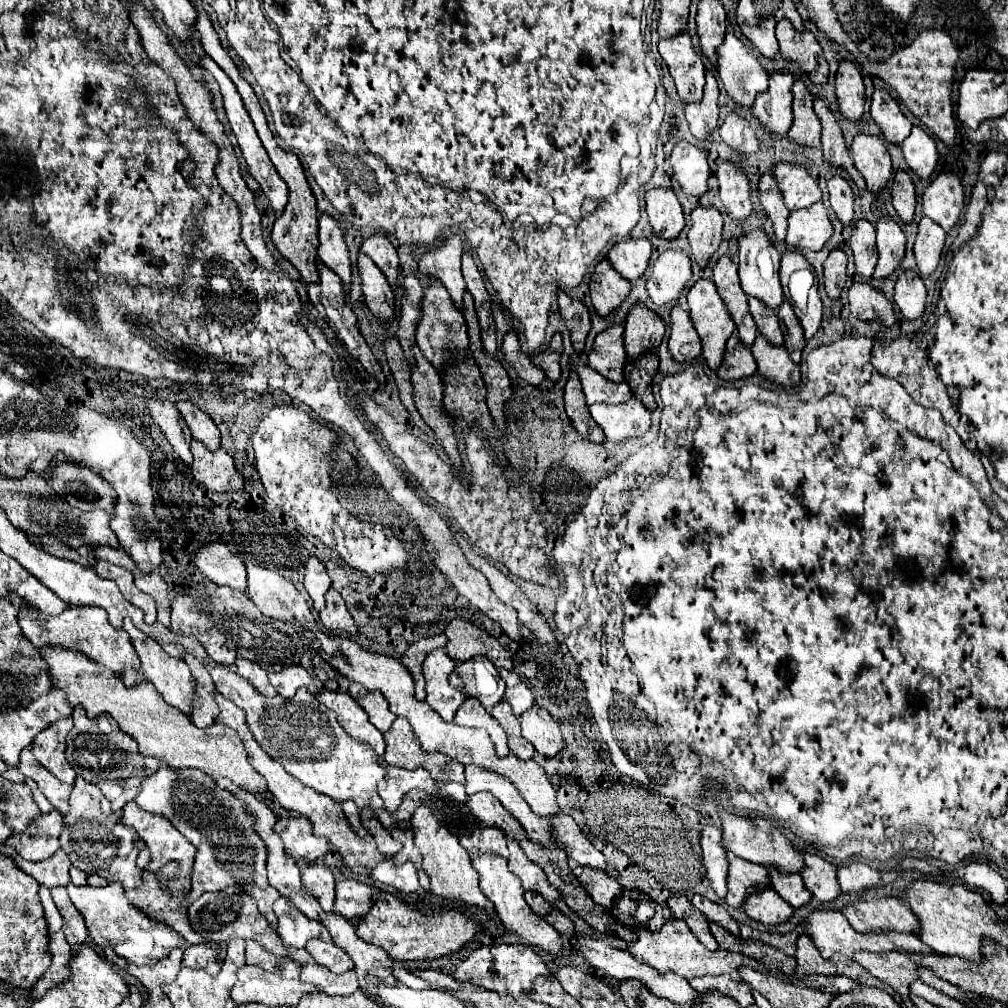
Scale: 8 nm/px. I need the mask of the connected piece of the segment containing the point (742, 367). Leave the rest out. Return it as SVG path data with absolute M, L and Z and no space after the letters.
M733 335L727 341L727 349L723 355L723 363L717 371L717 375L725 381L737 381L743 377L751 377L755 373L755 359L751 355L749 347L743 347L737 339L737 335Z

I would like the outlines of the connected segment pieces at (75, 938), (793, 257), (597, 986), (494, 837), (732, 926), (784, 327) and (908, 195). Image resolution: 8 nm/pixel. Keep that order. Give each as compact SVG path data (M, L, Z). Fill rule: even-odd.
M55 887L55 889L51 889L51 897L53 897L53 901L55 901L55 905L63 917L63 933L65 933L67 941L73 947L81 947L89 935L87 935L83 917L79 915L79 911L75 909L75 905L71 903L71 899L67 895L67 889Z
M789 251L789 253L783 253L783 259L781 259L781 285L783 285L783 291L787 293L787 281L791 277L793 271L797 269L811 269L811 265L807 263L807 259L795 251Z
M557 967L555 977L563 985L563 989L577 999L587 997L587 999L611 999L611 1001L615 1001L613 991L601 981L601 977L583 973L583 971L573 969L573 967Z
M483 827L481 831L475 831L473 837L461 837L461 845L467 851L481 851L481 853L493 853L503 859L509 857L507 841L503 831L495 827Z
M693 895L691 903L693 903L693 907L697 907L699 911L703 911L709 921L715 921L715 923L723 925L725 929L729 929L733 935L739 935L739 923L737 923L721 905L711 903L709 899L705 899L705 897L701 897L701 895Z
M783 301L783 305L779 307L777 317L779 317L783 337L785 337L785 349L789 351L791 359L795 363L799 363L801 361L801 351L805 347L805 337L803 337L801 323L797 321L797 317L793 313L793 307L787 301Z
M897 171L891 183L891 199L893 207L901 219L901 223L911 223L915 217L915 187L905 171Z

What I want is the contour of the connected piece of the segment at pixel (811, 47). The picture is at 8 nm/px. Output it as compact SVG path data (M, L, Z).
M781 19L777 23L777 41L779 55L783 59L793 59L813 83L827 83L827 61L823 57L823 49L819 47L811 31L797 33L787 19Z

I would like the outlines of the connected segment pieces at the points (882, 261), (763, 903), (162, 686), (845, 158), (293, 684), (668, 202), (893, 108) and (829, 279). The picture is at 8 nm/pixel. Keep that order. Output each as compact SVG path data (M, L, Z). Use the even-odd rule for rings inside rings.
M889 217L879 219L875 229L877 229L879 261L877 261L873 279L885 281L901 267L901 261L905 257L905 235L903 235L901 227Z
M767 887L761 893L749 895L743 905L743 911L751 919L763 925L779 925L779 923L785 923L793 915L793 907L785 899L781 899L773 891L773 887Z
M127 619L127 623L123 625L123 629L131 635L131 645L135 647L135 653L141 659L141 669L139 671L125 671L123 673L123 683L127 683L125 687L135 687L143 681L153 683L153 687L159 691L159 695L173 707L177 707L179 711L183 711L185 715L191 715L191 701L193 701L193 693L195 693L195 679L187 667L187 663L183 663L181 659L173 659L171 655L167 655L163 651L163 647L159 643L155 643L155 639L151 639L149 635L141 633L131 619Z
M817 97L813 109L815 109L815 115L821 121L821 149L823 149L825 161L831 163L833 167L843 167L849 173L851 181L857 185L857 189L863 191L865 189L865 179L853 165L853 159L851 159L851 155L849 155L849 151L845 147L845 139L843 139L841 127L835 121L833 113L829 111L827 101Z
M293 665L293 667L287 667L279 673L271 673L269 681L277 689L277 693L287 697L287 699L291 695L295 695L295 691L299 687L307 687L307 689L313 689L313 691L321 689L321 685L315 681L315 675L307 669L303 669L301 665Z
M649 189L645 193L645 201L653 235L663 239L677 239L685 227L683 209L677 201L677 195L671 189Z
M877 89L873 93L871 117L879 125L883 139L897 145L903 143L903 139L911 133L911 127L913 127L911 121L905 119L905 115L901 113L897 101L885 89Z
M833 249L825 261L825 291L829 299L839 299L847 281L847 255L841 249Z

